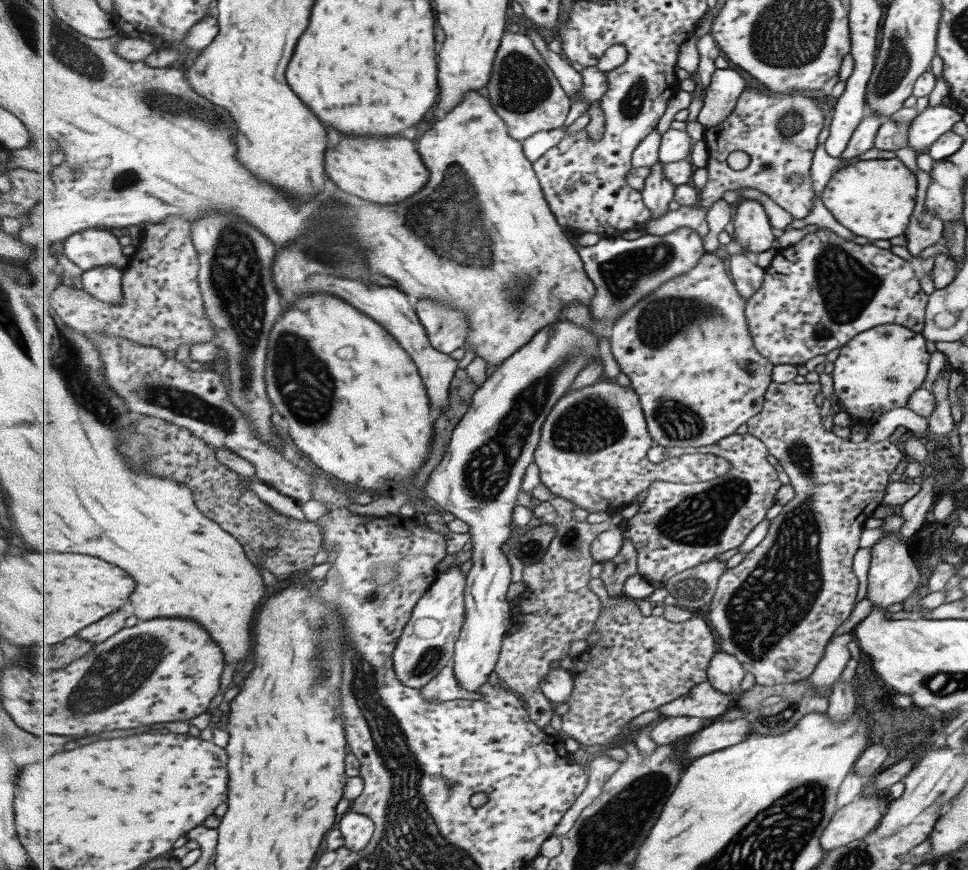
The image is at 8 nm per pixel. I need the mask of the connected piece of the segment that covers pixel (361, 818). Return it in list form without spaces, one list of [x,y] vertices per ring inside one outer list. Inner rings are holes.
[[[350,811],[341,818],[339,831],[344,836],[346,847],[357,852],[371,842],[376,832],[376,825],[371,817]]]

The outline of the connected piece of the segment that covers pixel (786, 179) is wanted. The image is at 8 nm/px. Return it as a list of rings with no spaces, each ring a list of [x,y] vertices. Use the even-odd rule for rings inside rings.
[[[747,87],[745,92],[739,97],[737,106],[731,117],[721,123],[719,126],[709,126],[706,129],[705,142],[710,148],[708,168],[708,183],[700,190],[700,202],[698,207],[683,206],[679,210],[669,210],[665,216],[655,218],[645,225],[647,234],[665,236],[669,232],[673,232],[679,227],[687,227],[696,230],[703,238],[707,236],[707,219],[705,213],[707,208],[711,208],[717,200],[725,196],[727,190],[733,190],[737,194],[739,188],[756,188],[761,192],[770,196],[779,206],[782,206],[787,212],[793,214],[795,218],[803,218],[814,207],[814,190],[812,180],[809,179],[809,166],[812,166],[812,155],[815,148],[815,136],[819,132],[819,128],[823,128],[823,114],[821,110],[817,110],[817,102],[803,96],[801,94],[780,94],[771,93],[765,95],[755,88]],[[735,150],[742,150],[750,157],[749,165],[742,170],[733,170],[729,166],[729,156]],[[792,174],[800,174],[802,181],[799,184],[793,184],[790,181]]]

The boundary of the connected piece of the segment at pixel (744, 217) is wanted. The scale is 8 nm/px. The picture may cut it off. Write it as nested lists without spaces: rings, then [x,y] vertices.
[[[740,200],[736,204],[734,226],[735,241],[753,257],[775,245],[772,220],[761,201]]]

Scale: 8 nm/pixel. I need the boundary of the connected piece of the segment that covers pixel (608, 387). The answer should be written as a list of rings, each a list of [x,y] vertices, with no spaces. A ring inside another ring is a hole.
[[[603,378],[593,386],[567,393],[559,399],[544,422],[534,462],[540,468],[542,484],[549,488],[552,497],[568,498],[590,513],[622,509],[647,491],[656,480],[681,484],[702,483],[726,475],[732,467],[727,459],[713,454],[685,454],[662,463],[654,463],[648,458],[648,453],[654,446],[638,393],[631,384],[619,386],[614,380]]]

